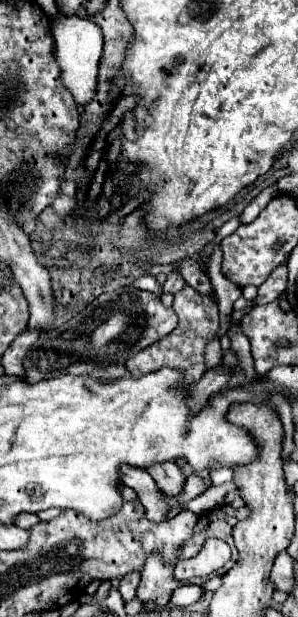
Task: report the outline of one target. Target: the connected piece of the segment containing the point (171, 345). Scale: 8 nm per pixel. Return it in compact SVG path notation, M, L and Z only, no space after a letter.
M185 286L183 290L179 290L175 294L173 310L179 316L177 330L173 330L173 334L169 334L169 338L161 338L161 342L155 342L153 346L147 346L145 350L141 350L141 354L135 354L133 358L129 358L129 362L125 366L129 368L129 372L133 376L139 378L145 372L155 372L157 368L169 366L169 368L183 370L185 376L187 376L185 378L187 384L193 384L205 374L205 370L207 370L207 366L205 366L205 348L217 336L219 308L209 296L201 296L191 286Z

